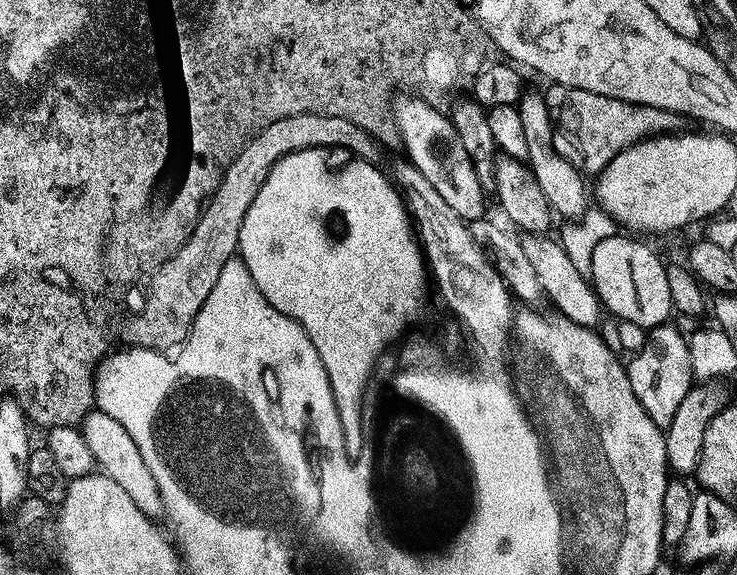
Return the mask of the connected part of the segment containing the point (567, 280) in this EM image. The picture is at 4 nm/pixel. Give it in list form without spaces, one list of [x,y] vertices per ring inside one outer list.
[[[525,233],[521,237],[522,250],[529,259],[534,274],[538,277],[538,284],[542,286],[544,296],[549,299],[557,308],[557,313],[567,320],[581,325],[583,328],[595,329],[602,320],[602,305],[596,296],[589,279],[578,272],[570,257],[566,254],[561,243],[548,234]]]

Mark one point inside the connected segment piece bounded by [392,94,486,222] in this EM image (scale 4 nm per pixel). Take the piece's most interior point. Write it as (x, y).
(433, 144)

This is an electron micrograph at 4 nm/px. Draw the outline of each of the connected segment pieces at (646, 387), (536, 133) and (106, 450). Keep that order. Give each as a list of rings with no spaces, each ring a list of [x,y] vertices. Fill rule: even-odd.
[[[671,323],[659,324],[647,333],[644,345],[636,352],[626,367],[630,378],[630,387],[635,397],[642,404],[642,410],[650,416],[650,422],[662,430],[667,430],[674,422],[674,413],[682,406],[682,398],[694,387],[692,363],[688,357],[686,336]]]
[[[525,91],[518,101],[518,109],[522,120],[523,133],[526,136],[527,149],[529,154],[526,164],[531,168],[534,178],[537,179],[543,194],[548,199],[551,211],[557,217],[579,218],[590,207],[590,192],[584,189],[584,180],[580,177],[581,169],[571,164],[562,153],[556,149],[556,140],[552,137],[554,121],[548,112],[548,107],[543,95],[539,91]]]
[[[99,410],[89,411],[82,421],[82,431],[86,438],[86,446],[90,446],[90,454],[93,461],[98,465],[99,471],[105,476],[114,478],[122,490],[126,490],[126,495],[130,497],[134,506],[142,510],[142,514],[149,516],[154,522],[159,521],[165,515],[162,494],[158,494],[158,484],[154,482],[154,474],[146,466],[138,446],[134,446],[134,438],[122,426],[122,422],[114,422],[110,414]]]

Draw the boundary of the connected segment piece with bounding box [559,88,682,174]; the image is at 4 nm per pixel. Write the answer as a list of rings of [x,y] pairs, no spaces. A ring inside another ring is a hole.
[[[567,88],[564,92],[564,121],[559,127],[566,135],[572,136],[573,146],[584,155],[583,167],[588,167],[592,174],[598,174],[621,150],[634,143],[637,133],[632,120],[644,120],[645,137],[675,133],[682,124],[682,117],[670,110],[622,102],[602,94],[590,94],[590,90]]]

